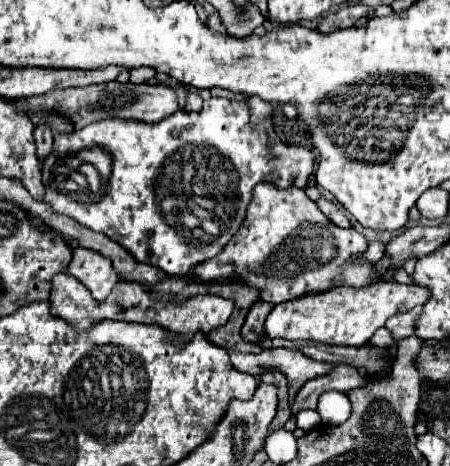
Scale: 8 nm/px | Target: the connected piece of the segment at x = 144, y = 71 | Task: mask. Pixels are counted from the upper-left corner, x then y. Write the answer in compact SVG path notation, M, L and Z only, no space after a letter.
M135 68L135 70L131 70L129 74L131 74L131 76L129 76L129 82L131 82L131 84L145 84L145 82L149 82L151 78L155 78L157 72L153 72L153 70L149 70L149 68Z

